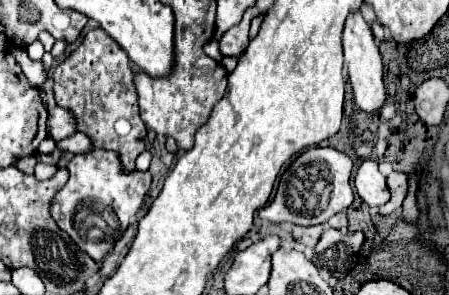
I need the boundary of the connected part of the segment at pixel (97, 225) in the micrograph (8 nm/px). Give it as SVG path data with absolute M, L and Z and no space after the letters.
M96 148L88 154L78 154L68 164L70 180L58 192L52 204L52 216L56 224L82 248L90 258L102 262L114 248L116 240L126 232L130 218L144 204L144 196L152 184L150 172L124 170L118 152Z

